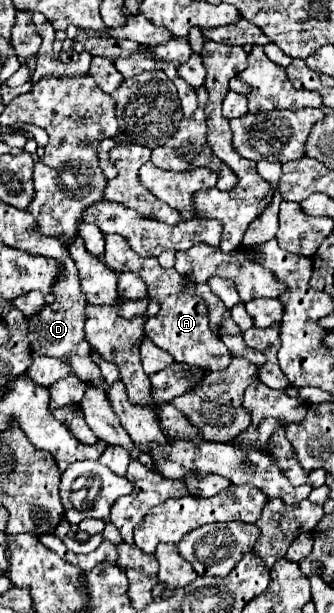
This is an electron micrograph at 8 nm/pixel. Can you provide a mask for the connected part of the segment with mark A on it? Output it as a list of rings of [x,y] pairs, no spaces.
[[[106,236],[104,262],[118,274],[120,272],[138,274],[148,284],[148,298],[158,300],[162,304],[160,312],[146,322],[146,336],[156,346],[170,352],[176,362],[202,366],[202,368],[208,368],[210,372],[228,368],[232,356],[228,348],[224,346],[224,342],[210,330],[208,306],[204,304],[204,300],[200,300],[200,296],[196,296],[196,284],[192,284],[190,280],[184,280],[184,276],[180,276],[174,268],[172,270],[162,268],[156,258],[136,256],[136,252],[128,248],[128,242],[122,236]]]

